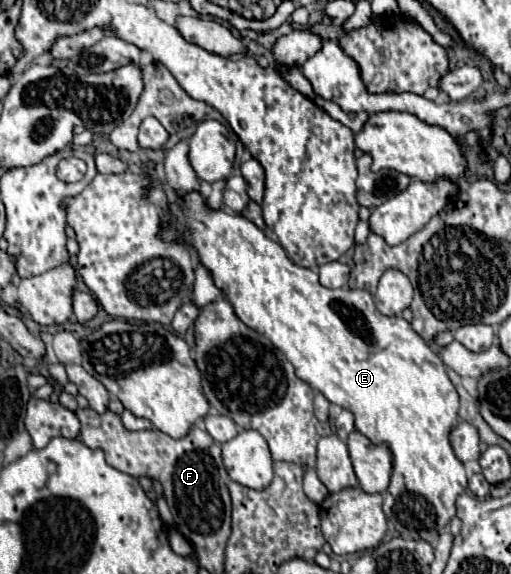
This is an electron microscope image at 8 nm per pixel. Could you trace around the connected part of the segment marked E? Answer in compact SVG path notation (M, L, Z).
M189 209L187 213L191 219L185 219L185 223L191 229L193 247L201 263L213 273L215 285L223 289L235 307L237 317L247 327L263 333L293 363L301 381L321 391L333 405L349 409L355 417L355 429L371 443L389 447L393 473L383 493L385 517L403 539L435 545L439 531L447 529L457 513L457 497L469 489L465 467L453 453L449 441L451 431L459 423L459 395L447 377L447 367L441 357L429 349L403 317L381 315L369 291L323 287L317 271L291 263L283 247L269 239L269 235L257 229L249 219L209 209Z

